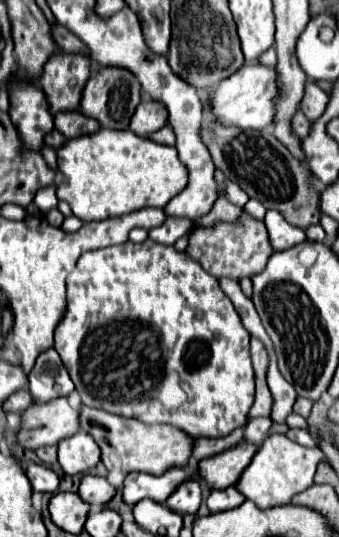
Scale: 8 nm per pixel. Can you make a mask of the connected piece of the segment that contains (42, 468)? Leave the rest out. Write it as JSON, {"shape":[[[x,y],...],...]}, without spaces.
{"shape":[[[29,464],[25,472],[33,492],[55,492],[59,488],[59,476],[45,464]]]}

